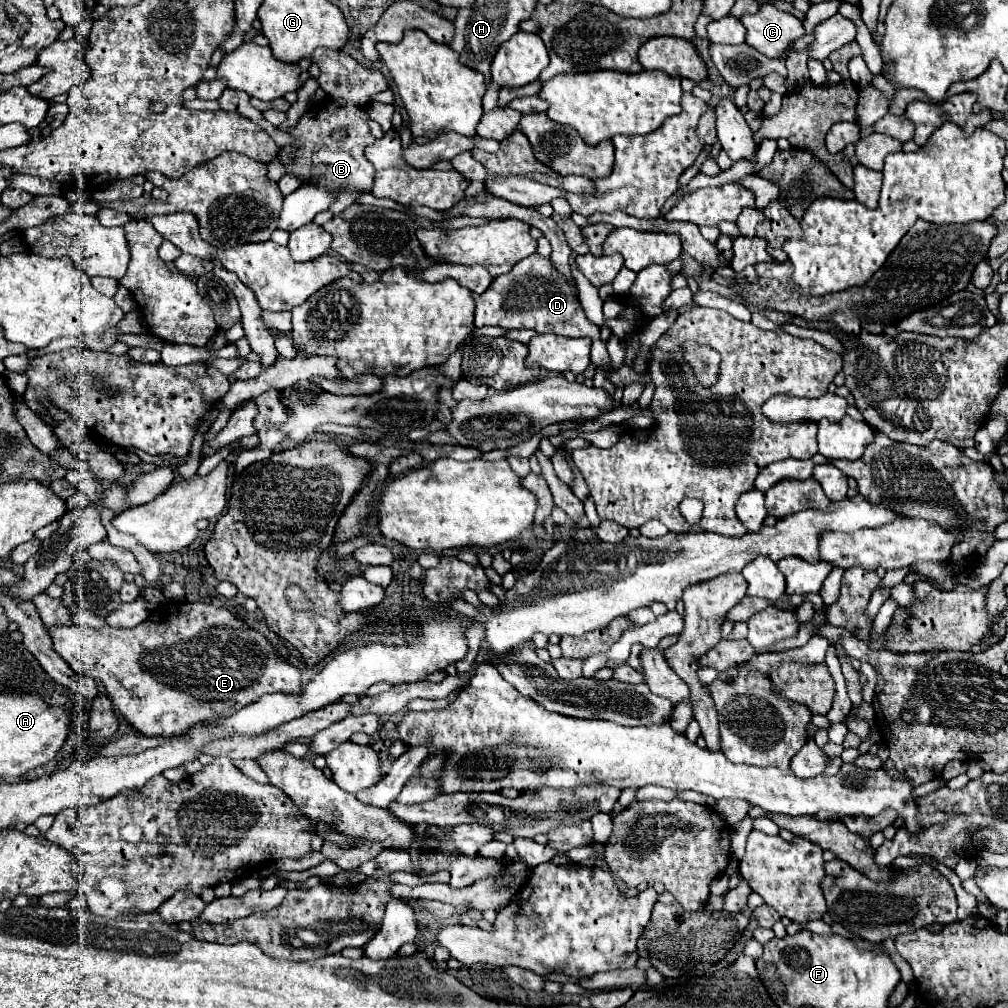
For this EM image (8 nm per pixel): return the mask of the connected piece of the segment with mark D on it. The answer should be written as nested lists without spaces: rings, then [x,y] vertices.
[[[538,253],[518,261],[506,275],[496,277],[488,291],[476,295],[474,325],[496,325],[502,329],[534,329],[536,333],[554,333],[564,337],[590,337],[591,361],[600,369],[610,365],[606,341],[600,337],[600,327],[588,321],[578,301],[578,289],[560,271],[556,271],[550,257],[542,257]]]

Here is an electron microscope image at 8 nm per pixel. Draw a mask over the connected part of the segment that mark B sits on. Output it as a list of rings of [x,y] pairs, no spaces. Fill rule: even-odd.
[[[318,47],[312,53],[312,61],[318,63],[320,67],[320,77],[318,77],[319,86],[328,95],[328,99],[322,102],[320,107],[314,107],[314,111],[309,110],[304,113],[298,121],[298,127],[292,131],[294,137],[302,139],[302,145],[298,147],[283,147],[278,152],[278,159],[284,165],[286,173],[296,175],[301,183],[320,183],[323,187],[329,188],[332,192],[336,190],[336,201],[330,207],[332,215],[342,213],[348,205],[352,205],[361,193],[368,193],[374,185],[374,167],[372,163],[364,157],[364,149],[366,145],[370,145],[374,141],[374,137],[370,135],[368,129],[368,113],[366,113],[366,105],[368,101],[380,93],[388,89],[388,77],[380,71],[380,69],[372,69],[366,67],[362,63],[358,63],[356,59],[352,59],[350,55],[346,55],[344,51],[332,51],[332,49],[324,49]],[[334,129],[346,129],[346,137],[336,141],[332,139],[332,131]]]

